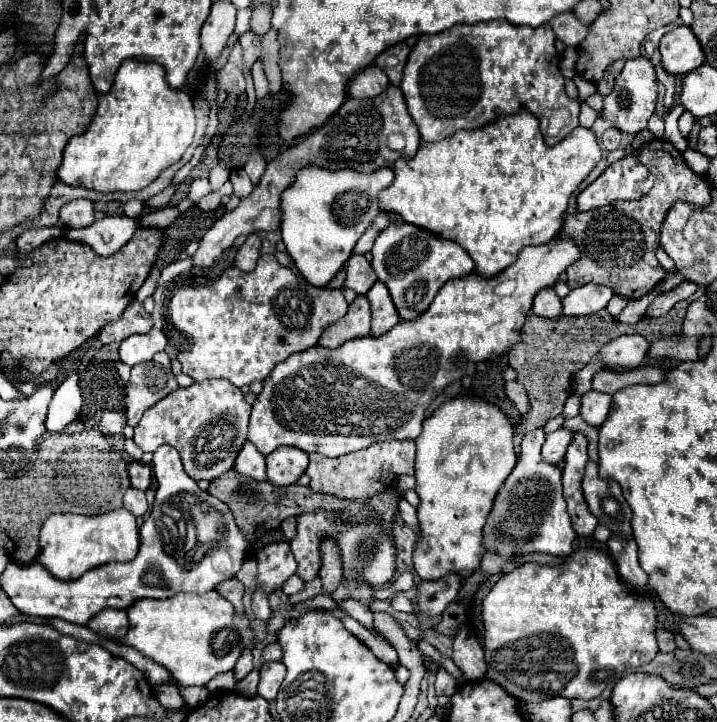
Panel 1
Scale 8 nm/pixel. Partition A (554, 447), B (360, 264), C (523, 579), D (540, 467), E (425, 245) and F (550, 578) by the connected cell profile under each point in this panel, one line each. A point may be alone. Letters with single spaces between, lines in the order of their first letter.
A
B
C F
D
E

